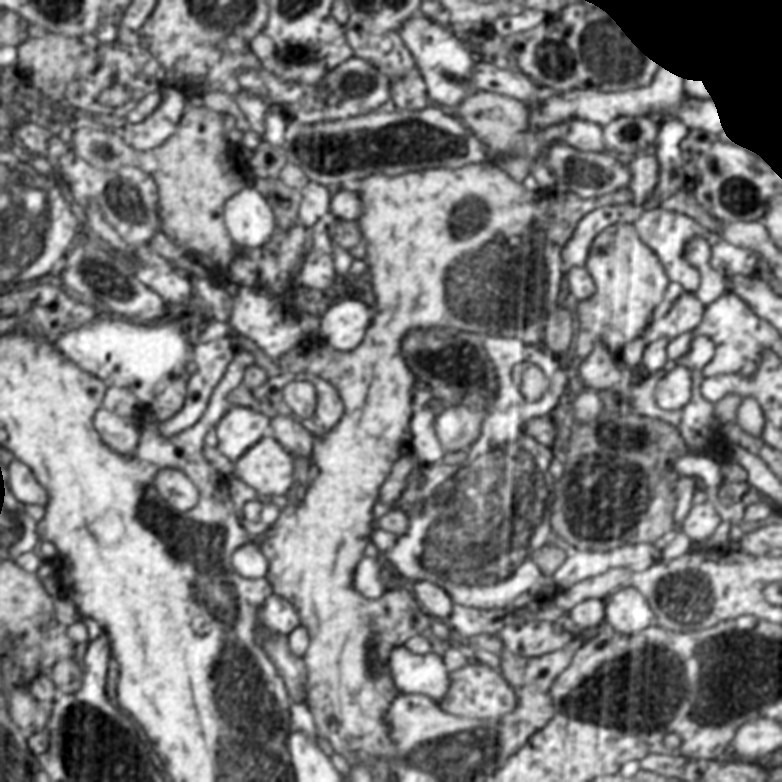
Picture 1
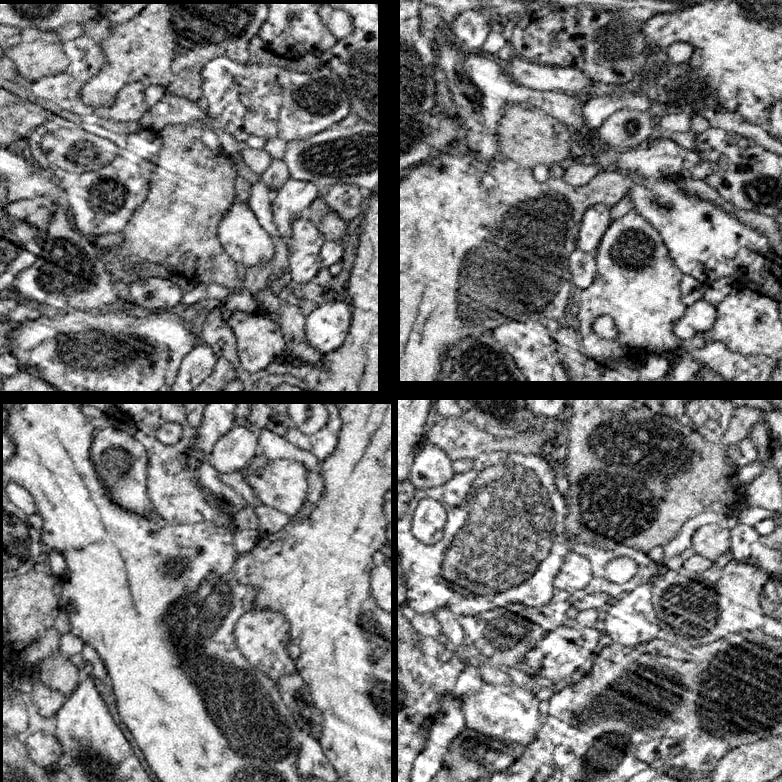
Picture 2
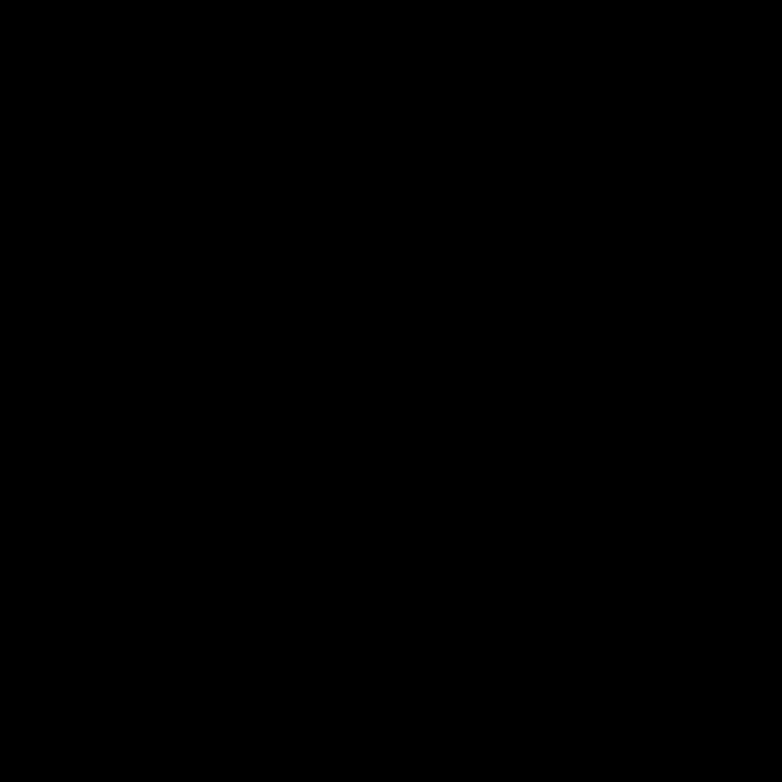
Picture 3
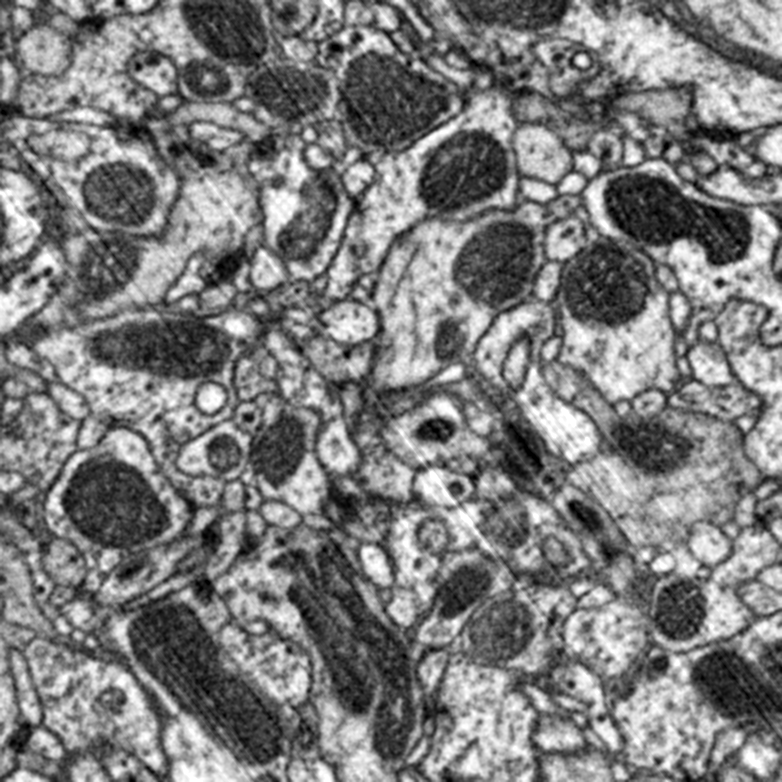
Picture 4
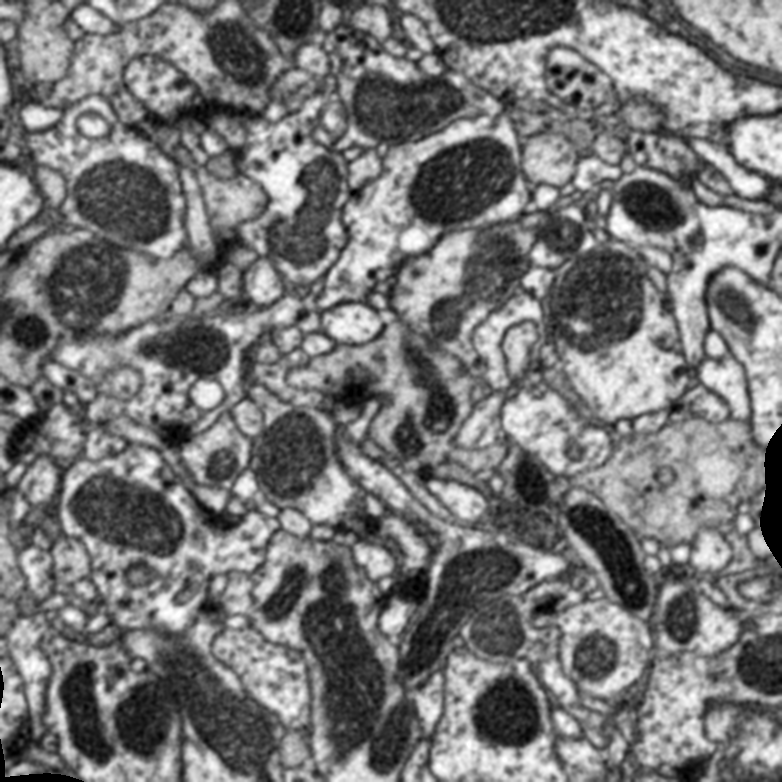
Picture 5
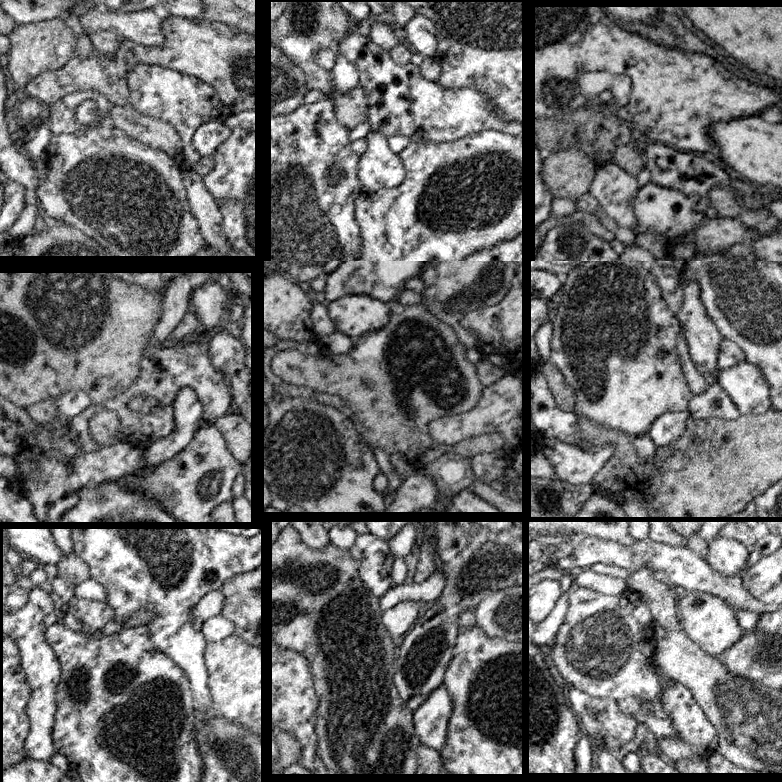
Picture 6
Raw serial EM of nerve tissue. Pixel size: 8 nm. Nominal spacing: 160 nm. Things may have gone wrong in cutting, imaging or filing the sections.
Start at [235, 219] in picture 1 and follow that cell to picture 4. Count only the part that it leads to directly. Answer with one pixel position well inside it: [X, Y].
[268, 271]

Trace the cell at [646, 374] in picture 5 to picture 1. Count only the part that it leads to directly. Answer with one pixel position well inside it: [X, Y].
[631, 280]

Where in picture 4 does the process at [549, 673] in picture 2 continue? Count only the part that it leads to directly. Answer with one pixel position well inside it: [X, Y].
[569, 677]

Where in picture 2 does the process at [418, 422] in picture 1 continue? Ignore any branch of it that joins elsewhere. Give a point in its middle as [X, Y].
[433, 467]

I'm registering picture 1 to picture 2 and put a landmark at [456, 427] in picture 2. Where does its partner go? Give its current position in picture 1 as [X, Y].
[450, 419]

